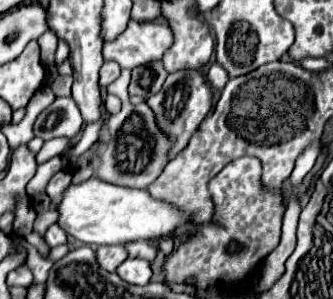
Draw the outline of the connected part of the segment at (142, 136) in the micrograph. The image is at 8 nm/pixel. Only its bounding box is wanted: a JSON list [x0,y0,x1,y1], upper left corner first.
[99,69,171,189]

